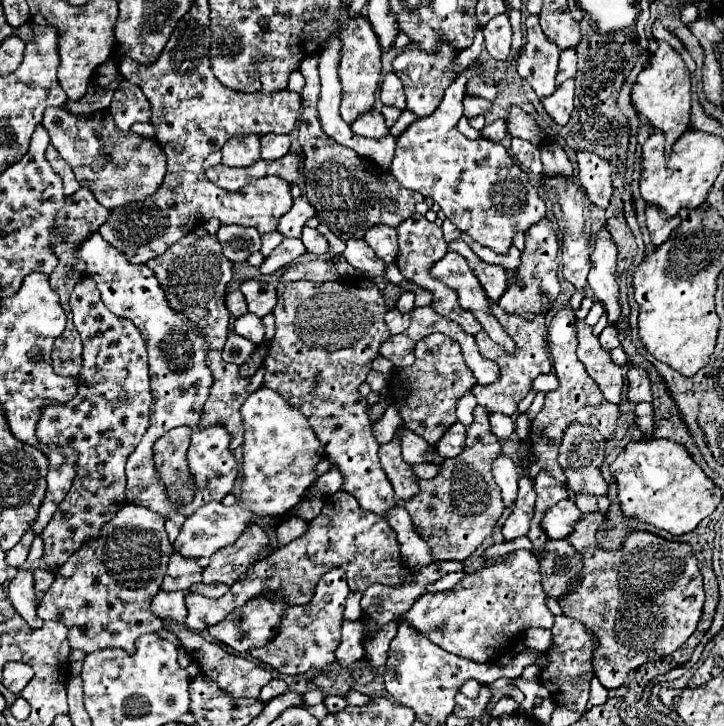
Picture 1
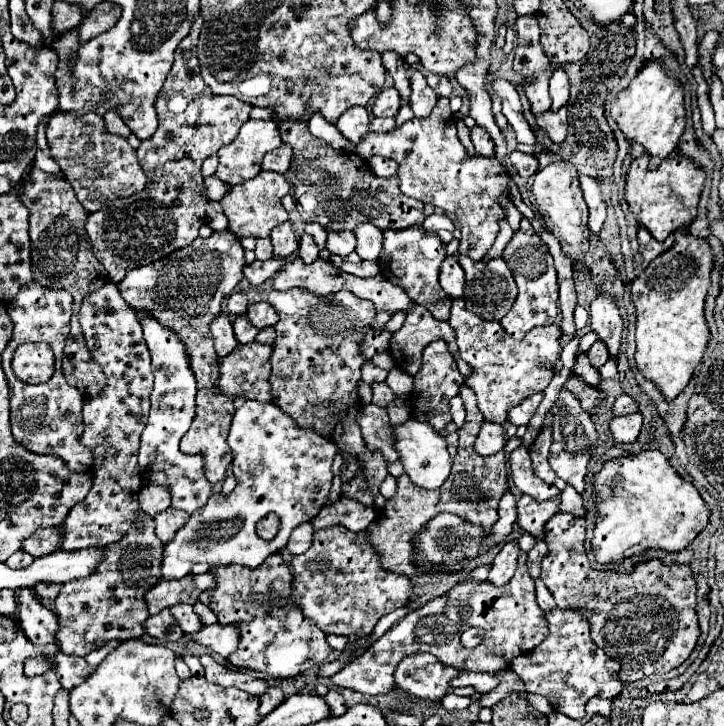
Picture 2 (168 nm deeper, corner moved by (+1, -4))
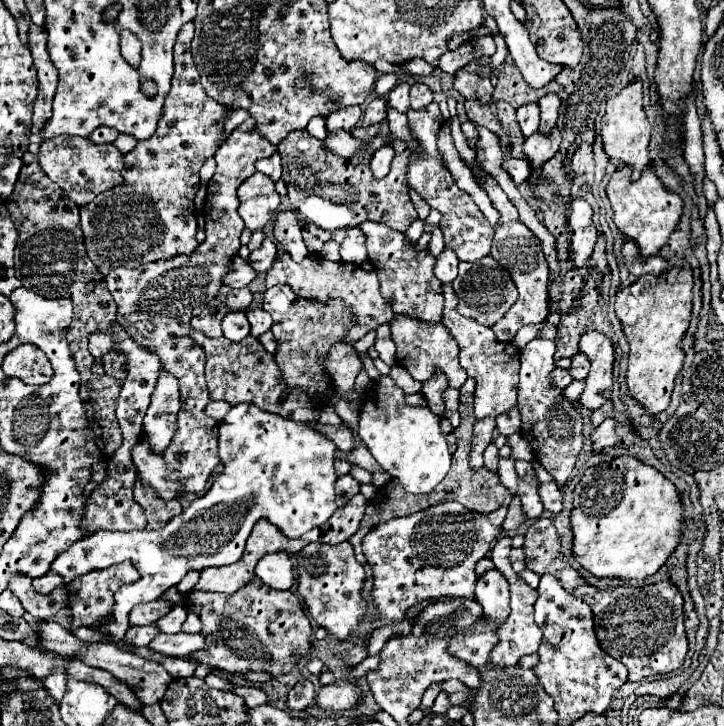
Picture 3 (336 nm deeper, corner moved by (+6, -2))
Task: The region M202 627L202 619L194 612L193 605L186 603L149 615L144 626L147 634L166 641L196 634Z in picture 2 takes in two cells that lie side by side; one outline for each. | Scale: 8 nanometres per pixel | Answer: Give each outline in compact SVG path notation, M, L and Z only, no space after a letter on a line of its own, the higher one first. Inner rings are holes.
M186 603L174 605L170 608L170 612L178 621L184 635L196 634L203 627L202 619L194 612L193 605L187 605Z
M162 609L156 614L149 615L144 628L147 634L166 641L177 641L185 636L170 609Z

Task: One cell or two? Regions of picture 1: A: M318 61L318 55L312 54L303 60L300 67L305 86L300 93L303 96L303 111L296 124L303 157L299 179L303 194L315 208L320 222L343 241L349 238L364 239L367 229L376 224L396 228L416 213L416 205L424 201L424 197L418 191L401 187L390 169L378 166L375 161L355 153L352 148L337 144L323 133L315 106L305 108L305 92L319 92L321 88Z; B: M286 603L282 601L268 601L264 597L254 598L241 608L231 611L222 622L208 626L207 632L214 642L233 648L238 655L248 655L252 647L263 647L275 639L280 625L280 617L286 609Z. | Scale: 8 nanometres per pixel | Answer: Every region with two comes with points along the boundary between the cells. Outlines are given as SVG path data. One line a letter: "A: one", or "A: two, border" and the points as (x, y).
A: one
B: one

